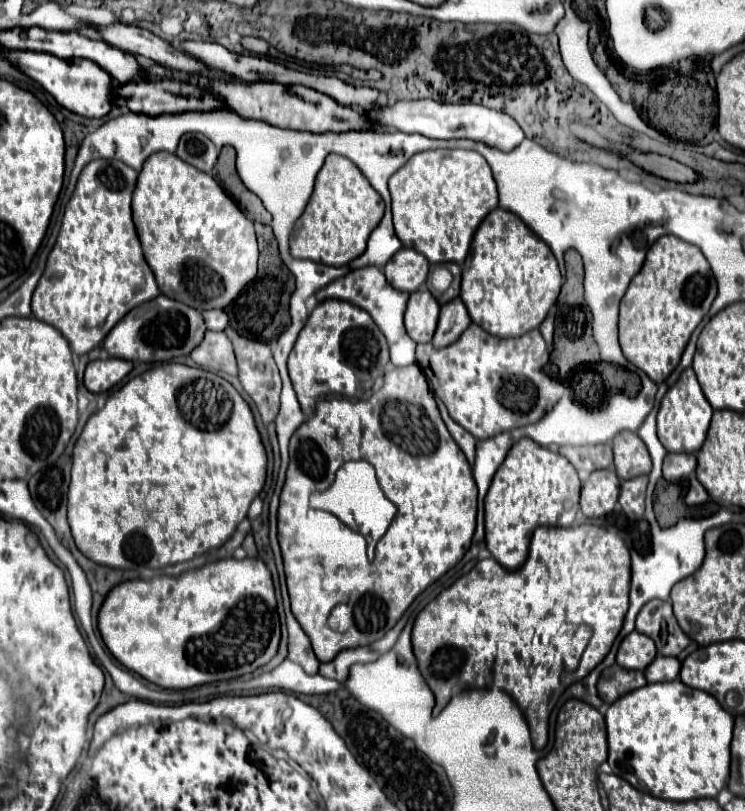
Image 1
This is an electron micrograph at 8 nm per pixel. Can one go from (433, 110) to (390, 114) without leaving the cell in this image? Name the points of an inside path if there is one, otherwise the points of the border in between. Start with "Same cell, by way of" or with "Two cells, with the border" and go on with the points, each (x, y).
Same cell, by way of (411, 112)

